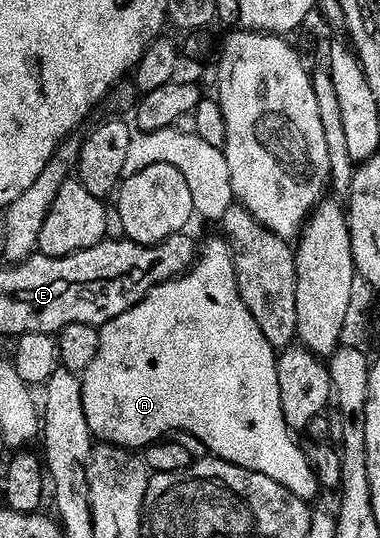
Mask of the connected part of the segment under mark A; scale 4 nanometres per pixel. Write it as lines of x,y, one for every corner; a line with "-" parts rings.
221,235
214,236
206,245
201,245
200,255
190,265
189,269
174,280
169,280
163,284
157,284
144,299
136,306
132,306
124,314
120,314
115,320
108,321
100,328
100,350
88,366
86,372
81,373
82,393
84,394
84,414
88,414
88,426
90,432
103,444
114,444
118,448
129,448
131,450
145,450
151,444
165,441
169,432
187,432
190,436
195,436
204,447
207,448
211,457
227,460
230,464
240,466
249,472
264,474
264,478
272,478
272,482
280,482
296,498
307,502
314,502
320,493
318,483
318,473
307,460
305,451
300,447
290,428
286,425
284,410
280,406
280,378
278,377
278,356
276,350
264,338
264,330
256,326
256,318
244,306
244,298
240,298
238,289
238,271
234,265
234,250
230,246
229,240

